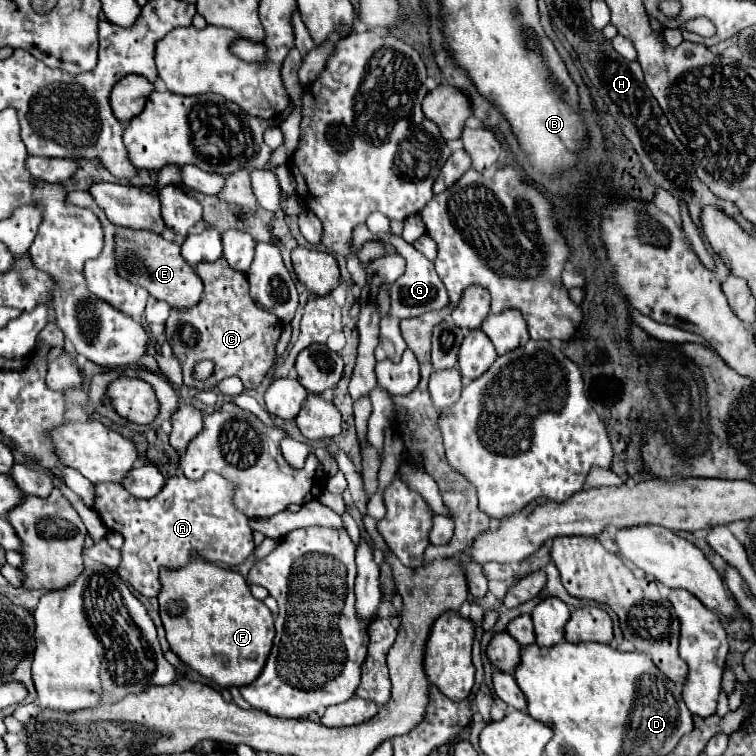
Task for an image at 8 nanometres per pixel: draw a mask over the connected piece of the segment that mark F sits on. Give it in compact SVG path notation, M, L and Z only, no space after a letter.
M200 556L176 570L162 568L160 578L160 618L172 652L222 688L254 682L272 650L274 616L262 600L250 594L246 580L238 572L220 568Z

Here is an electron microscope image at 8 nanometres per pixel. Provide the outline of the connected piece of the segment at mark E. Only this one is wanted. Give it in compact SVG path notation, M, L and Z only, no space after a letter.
M118 228L116 264L120 276L126 276L130 282L146 288L156 300L170 304L170 308L192 308L202 300L202 280L196 270L182 260L180 246L154 232L130 232L126 228Z

